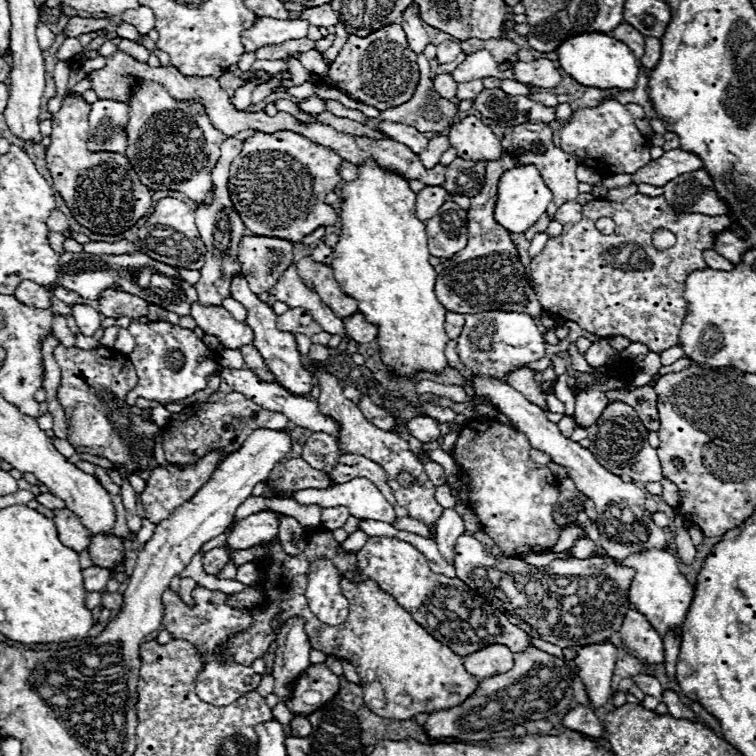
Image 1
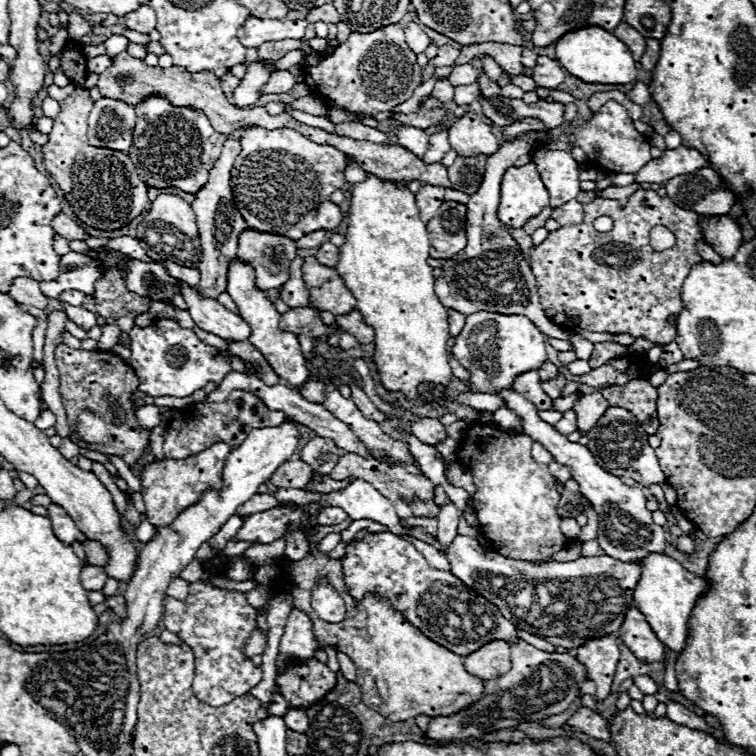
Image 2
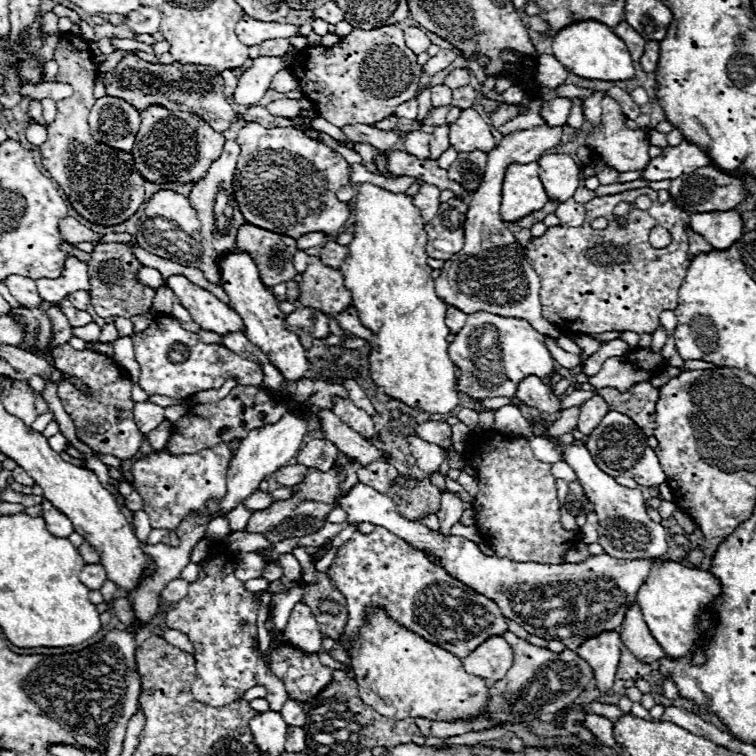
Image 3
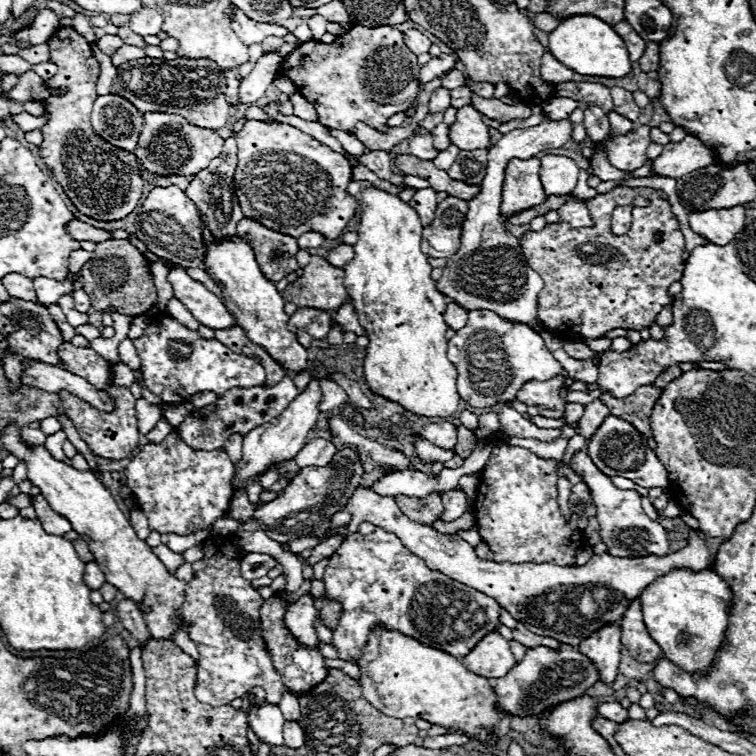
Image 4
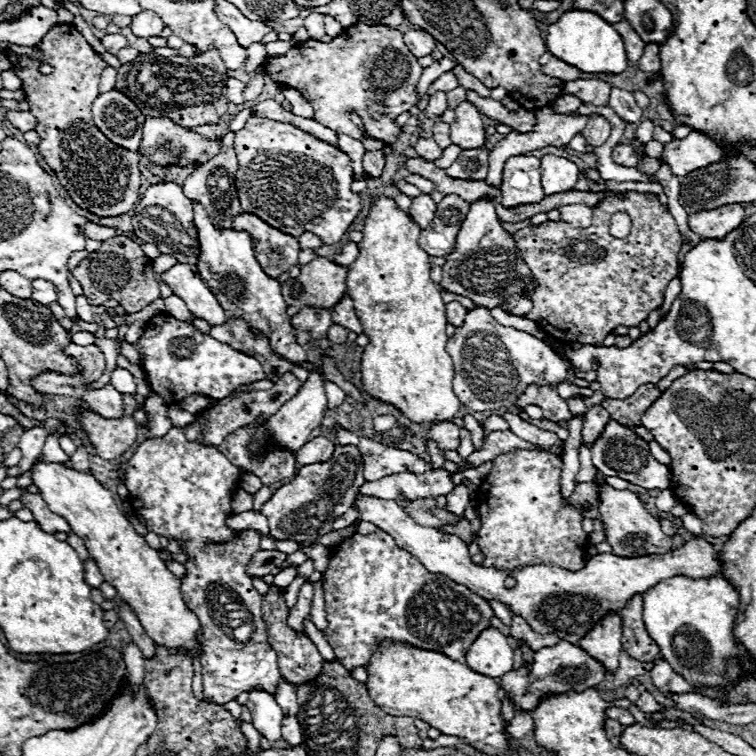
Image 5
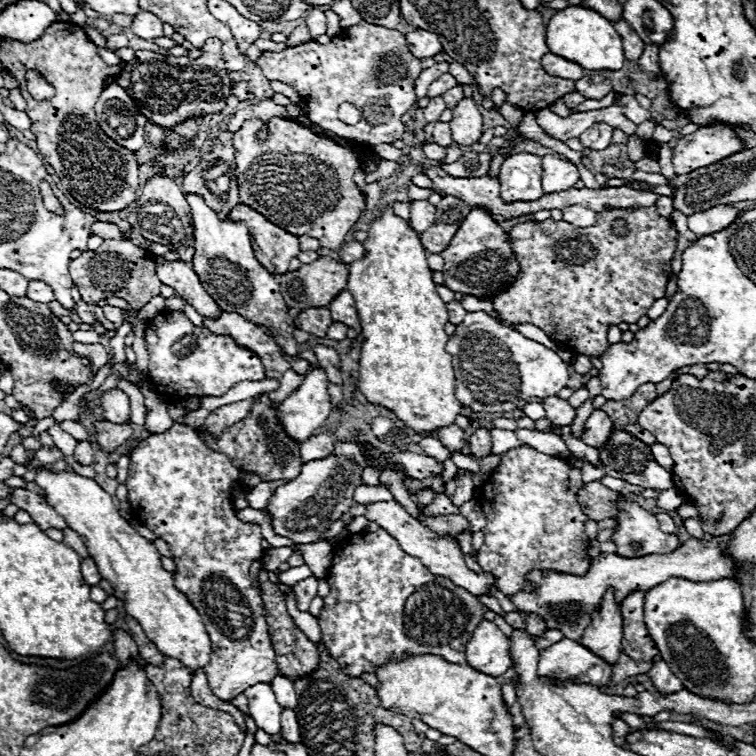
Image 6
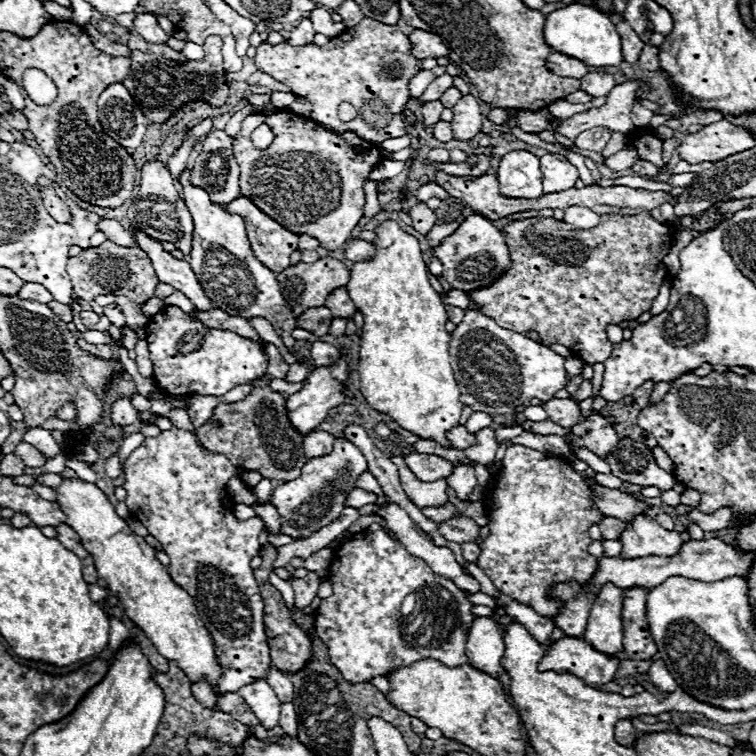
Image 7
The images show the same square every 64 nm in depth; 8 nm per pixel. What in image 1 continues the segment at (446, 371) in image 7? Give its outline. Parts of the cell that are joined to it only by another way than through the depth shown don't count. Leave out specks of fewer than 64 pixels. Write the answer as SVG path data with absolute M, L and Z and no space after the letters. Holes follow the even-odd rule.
M366 158L356 166L358 176L350 182L340 182L340 236L334 246L334 262L330 264L344 294L350 294L358 302L358 310L364 318L378 326L380 358L388 368L394 368L402 376L414 376L420 370L440 372L448 362L444 346L450 340L444 330L446 308L436 300L434 280L436 272L428 258L428 234L424 222L416 218L416 193L410 189L406 178L396 172L386 172L372 158Z

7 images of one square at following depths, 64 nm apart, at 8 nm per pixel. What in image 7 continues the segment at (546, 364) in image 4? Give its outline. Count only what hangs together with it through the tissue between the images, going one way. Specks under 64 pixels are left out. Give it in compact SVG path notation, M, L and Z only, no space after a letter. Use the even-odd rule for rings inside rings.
M450 290L440 295L444 305L454 305L464 310L464 320L456 326L450 338L450 356L452 360L452 370L454 378L460 388L460 400L470 406L474 412L486 412L486 414L512 414L516 406L524 404L526 400L538 398L540 402L550 400L558 390L566 386L566 368L564 368L564 358L552 352L550 348L518 334L512 330L506 330L498 326L492 318L482 314L480 310L468 309L469 298L467 293L461 290Z

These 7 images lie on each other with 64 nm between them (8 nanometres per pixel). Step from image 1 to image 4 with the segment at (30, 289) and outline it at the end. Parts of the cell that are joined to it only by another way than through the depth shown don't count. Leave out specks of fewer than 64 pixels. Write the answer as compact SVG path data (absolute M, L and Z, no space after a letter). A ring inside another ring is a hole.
M6 274L2 278L2 284L6 286L8 294L12 298L22 298L22 300L28 300L28 302L38 302L36 298L36 290L34 290L34 284L30 278L22 276L22 274Z

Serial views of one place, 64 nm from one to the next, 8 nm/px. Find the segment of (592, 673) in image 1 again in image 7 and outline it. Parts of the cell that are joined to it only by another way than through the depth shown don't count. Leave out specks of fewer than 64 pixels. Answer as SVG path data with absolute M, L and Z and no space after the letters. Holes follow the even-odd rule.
M606 584L594 600L582 640L590 642L598 652L616 656L622 652L622 638L622 590Z

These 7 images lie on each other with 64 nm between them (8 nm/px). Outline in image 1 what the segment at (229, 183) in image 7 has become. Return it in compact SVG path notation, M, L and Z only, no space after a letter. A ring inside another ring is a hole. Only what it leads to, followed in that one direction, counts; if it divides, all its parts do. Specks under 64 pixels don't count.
M226 138L222 142L222 156L216 162L216 168L212 170L212 182L214 182L214 188L216 188L214 204L196 208L196 226L200 230L200 240L206 246L204 268L200 270L200 280L196 282L198 302L202 302L202 306L220 306L224 298L230 298L232 296L230 294L230 284L232 284L234 276L240 274L238 246L240 246L240 240L244 236L246 226L240 220L240 216L236 214L236 210L230 202L230 194L228 194L228 166L240 154L240 150L242 150L242 142L236 140L236 138Z

